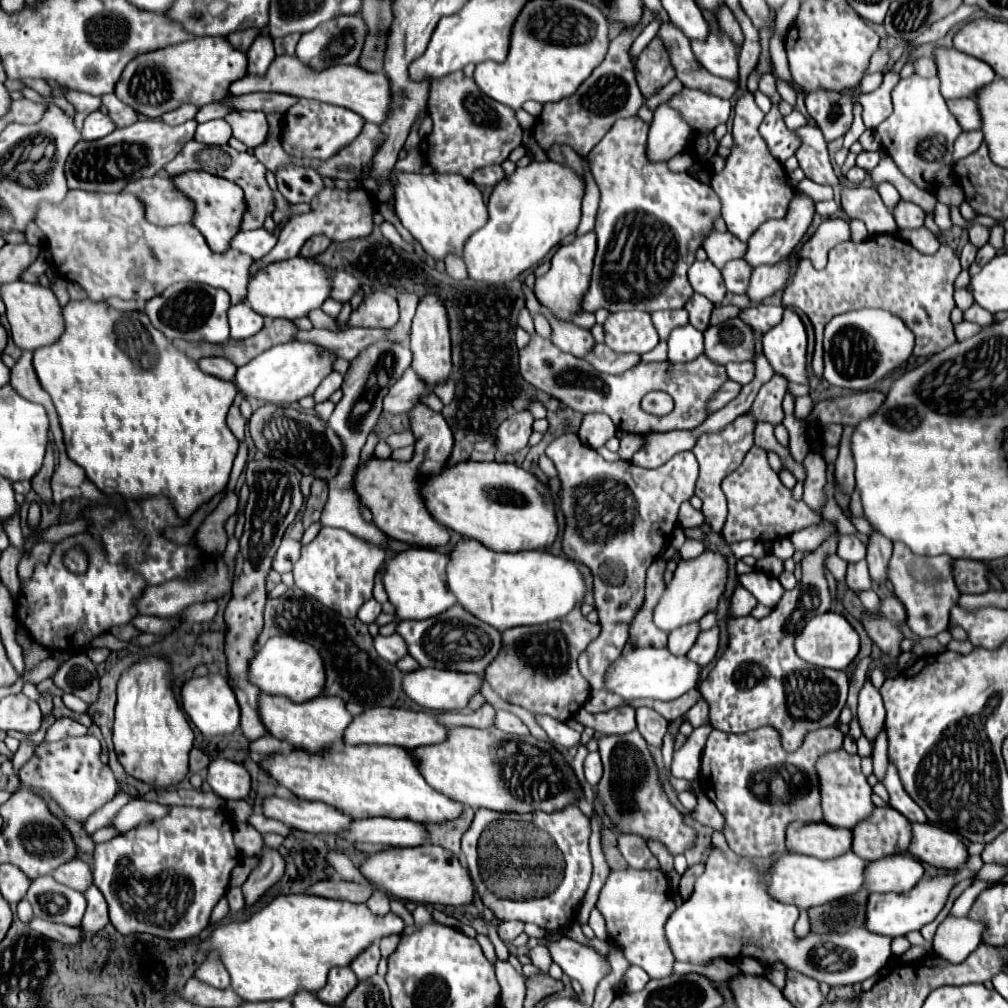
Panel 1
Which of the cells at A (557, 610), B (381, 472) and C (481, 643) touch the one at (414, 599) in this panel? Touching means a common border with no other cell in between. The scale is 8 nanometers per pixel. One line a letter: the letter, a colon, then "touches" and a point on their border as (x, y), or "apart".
A: touches (446, 579)
B: touches (427, 547)
C: touches (427, 617)

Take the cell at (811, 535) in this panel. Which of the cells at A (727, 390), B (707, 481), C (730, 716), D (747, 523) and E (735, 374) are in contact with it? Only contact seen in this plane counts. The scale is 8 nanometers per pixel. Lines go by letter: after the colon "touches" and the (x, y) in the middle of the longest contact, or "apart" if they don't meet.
A: apart
B: apart
C: touches (822, 542)
D: touches (806, 527)
E: apart

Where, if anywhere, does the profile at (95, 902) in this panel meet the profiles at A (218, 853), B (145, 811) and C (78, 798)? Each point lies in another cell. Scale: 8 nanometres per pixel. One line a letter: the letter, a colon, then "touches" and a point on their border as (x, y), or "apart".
A: touches (104, 899)
B: apart
C: apart

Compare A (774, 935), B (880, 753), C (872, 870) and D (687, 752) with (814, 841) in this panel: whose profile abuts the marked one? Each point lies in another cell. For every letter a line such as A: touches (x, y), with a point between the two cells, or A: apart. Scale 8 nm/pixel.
A: apart
B: apart
C: apart
D: apart

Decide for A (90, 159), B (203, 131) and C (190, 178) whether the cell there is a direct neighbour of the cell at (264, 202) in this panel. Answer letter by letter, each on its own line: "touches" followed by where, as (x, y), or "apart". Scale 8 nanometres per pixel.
A: touches (177, 153)
B: touches (208, 144)
C: touches (226, 179)

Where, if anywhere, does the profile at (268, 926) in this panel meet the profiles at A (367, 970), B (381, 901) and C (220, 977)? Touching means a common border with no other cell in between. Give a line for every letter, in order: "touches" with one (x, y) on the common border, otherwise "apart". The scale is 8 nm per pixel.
A: touches (362, 951)
B: touches (374, 912)
C: touches (223, 966)

